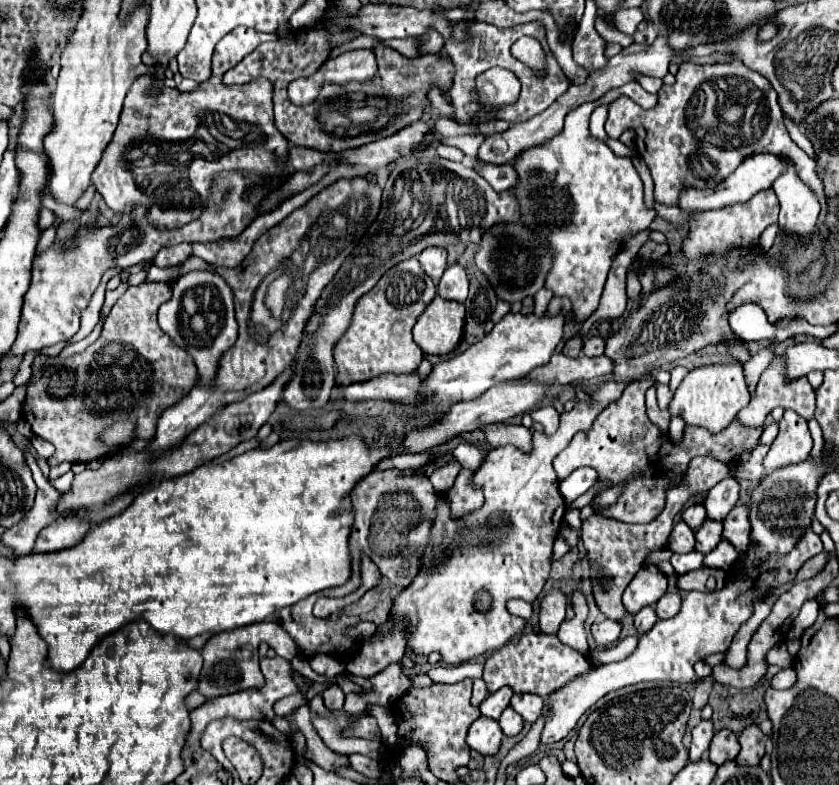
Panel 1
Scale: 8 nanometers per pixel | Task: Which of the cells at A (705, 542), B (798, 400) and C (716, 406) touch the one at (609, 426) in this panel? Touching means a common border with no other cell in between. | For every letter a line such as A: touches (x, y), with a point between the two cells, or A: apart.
A: apart
B: touches (747, 425)
C: touches (711, 431)

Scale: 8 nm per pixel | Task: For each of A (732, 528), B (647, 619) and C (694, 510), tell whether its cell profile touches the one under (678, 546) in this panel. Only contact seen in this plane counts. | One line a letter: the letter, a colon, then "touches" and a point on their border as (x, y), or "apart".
A: apart
B: apart
C: touches (687, 524)

